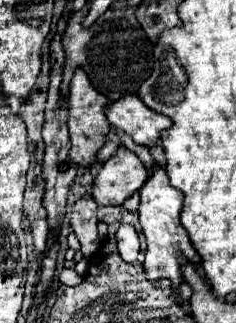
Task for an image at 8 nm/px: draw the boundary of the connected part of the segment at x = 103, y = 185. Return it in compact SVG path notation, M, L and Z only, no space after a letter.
M119 146L115 156L109 158L95 176L93 200L99 206L119 206L143 186L147 176L147 168L137 154Z

